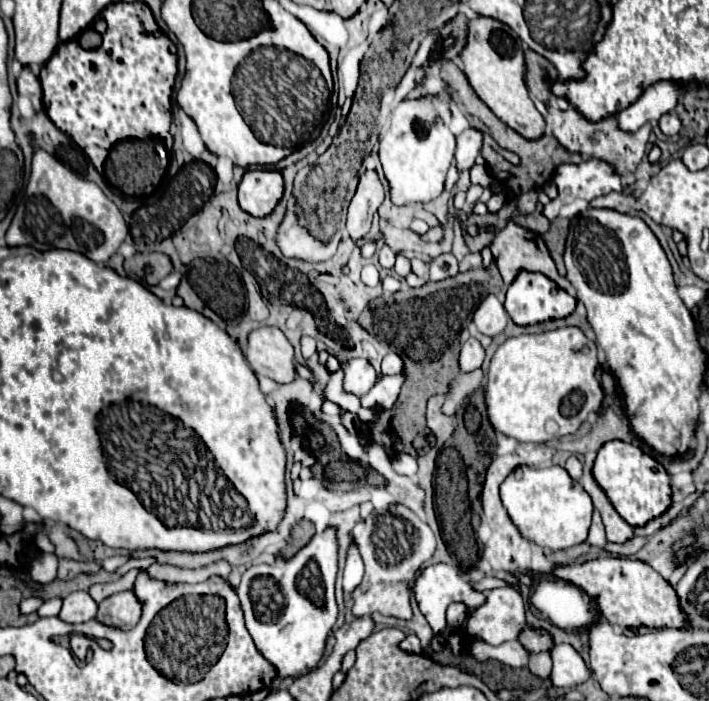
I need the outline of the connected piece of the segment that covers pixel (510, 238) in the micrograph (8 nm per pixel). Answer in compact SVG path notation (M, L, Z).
M512 221L506 225L504 231L496 233L494 241L490 243L490 249L492 249L492 253L494 253L494 259L496 259L496 265L498 265L500 273L502 273L504 283L510 285L520 271L534 271L534 273L542 273L542 275L550 277L556 285L560 285L564 291L568 291L570 295L574 295L576 291L574 291L574 287L570 285L570 281L568 281L566 277L560 277L560 275L556 273L556 265L554 265L552 257L548 255L546 249L540 249L540 245L544 245L544 241L540 239L540 235L536 235L536 233L532 233L532 231L528 231L528 229L522 229L522 227L518 227L518 225L514 225Z

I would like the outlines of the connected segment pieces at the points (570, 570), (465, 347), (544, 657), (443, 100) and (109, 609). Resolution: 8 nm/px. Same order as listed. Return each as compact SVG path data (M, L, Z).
M598 557L584 565L556 569L554 575L586 591L596 601L602 617L612 625L624 629L638 629L638 627L688 629L690 627L686 613L682 613L682 607L678 605L676 589L644 561L628 559L628 557Z
M470 337L466 343L462 343L462 353L460 353L460 369L464 373L472 373L482 367L484 361L484 349L482 345Z
M534 653L528 661L528 667L538 677L550 677L552 671L552 659L548 653Z
M448 89L434 95L406 97L396 105L390 127L384 137L380 137L380 163L396 205L432 201L442 193L446 171L454 159L456 147L456 137L450 131L450 119L452 111Z
M124 591L104 599L98 605L96 621L102 621L102 625L110 625L110 627L126 631L140 621L140 611L142 611L142 605L136 601L134 593Z

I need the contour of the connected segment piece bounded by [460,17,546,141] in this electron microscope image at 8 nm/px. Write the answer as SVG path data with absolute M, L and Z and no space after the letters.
M478 17L470 21L468 27L468 43L460 53L464 61L464 73L474 87L476 95L492 109L492 113L510 125L516 133L534 141L544 135L546 121L542 113L538 113L534 101L530 101L530 93L526 89L526 63L524 63L524 49L520 47L520 39L512 33L512 29L496 19Z

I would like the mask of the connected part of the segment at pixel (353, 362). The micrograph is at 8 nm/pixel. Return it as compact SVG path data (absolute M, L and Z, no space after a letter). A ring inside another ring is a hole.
M364 357L350 359L344 367L344 389L354 395L366 395L376 383L376 371Z

